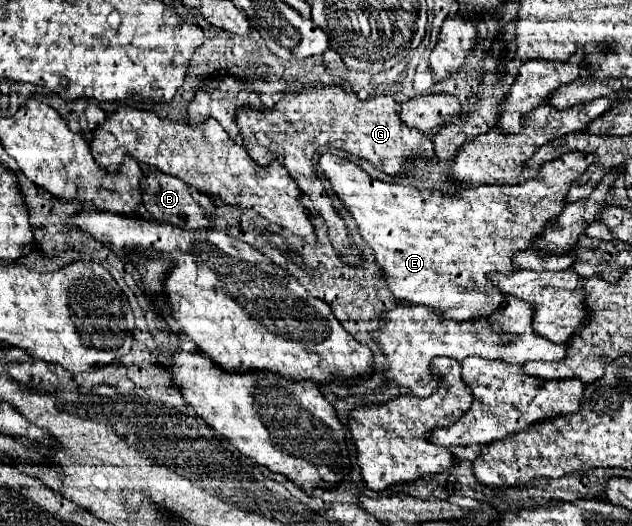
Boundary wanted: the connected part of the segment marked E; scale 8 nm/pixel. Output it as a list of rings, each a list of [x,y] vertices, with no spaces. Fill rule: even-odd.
[[[565,153],[559,159],[545,163],[537,179],[519,185],[469,187],[461,193],[461,197],[441,197],[431,191],[417,191],[409,185],[375,181],[359,165],[333,155],[323,157],[323,169],[329,177],[329,183],[333,185],[335,195],[355,217],[361,237],[367,245],[373,247],[375,259],[381,265],[387,277],[387,285],[395,297],[413,305],[427,305],[439,315],[455,321],[477,321],[495,313],[495,309],[503,307],[505,301],[505,295],[491,283],[491,273],[509,275],[517,271],[513,265],[515,253],[529,249],[543,233],[545,225],[559,217],[567,205],[571,185],[595,161],[597,157],[589,153]]]

